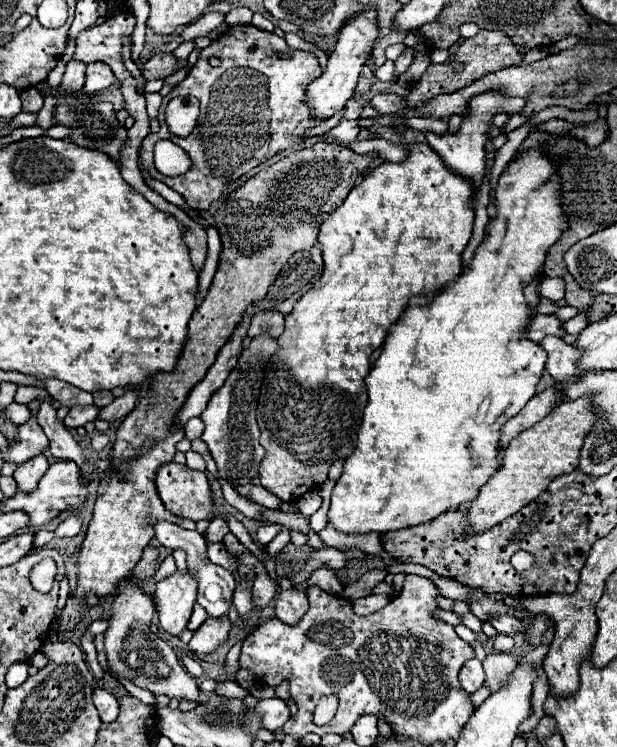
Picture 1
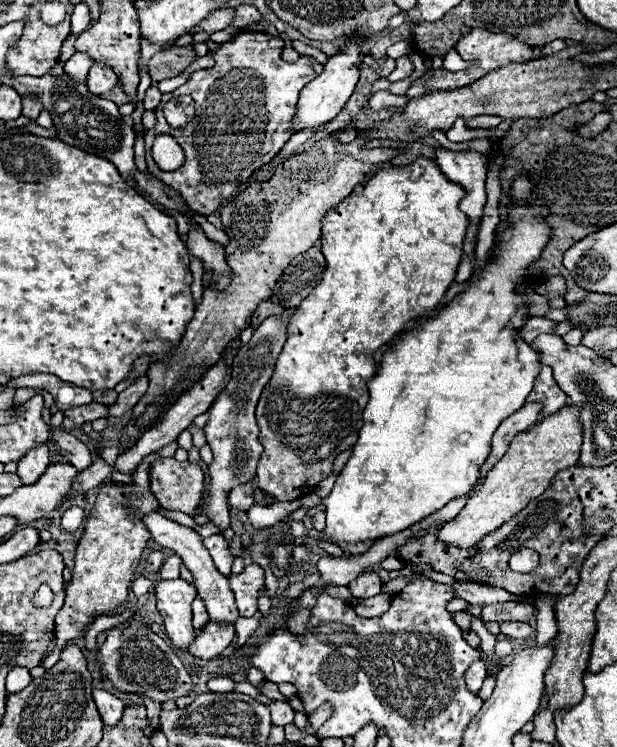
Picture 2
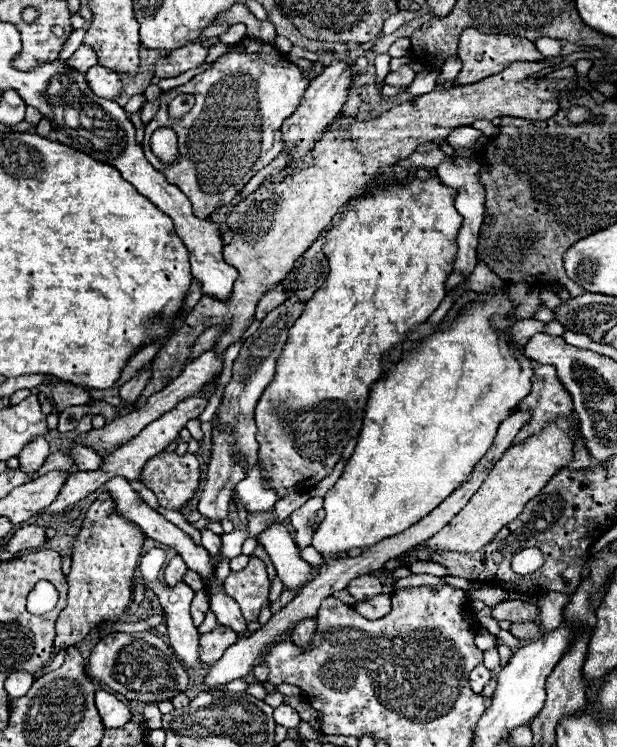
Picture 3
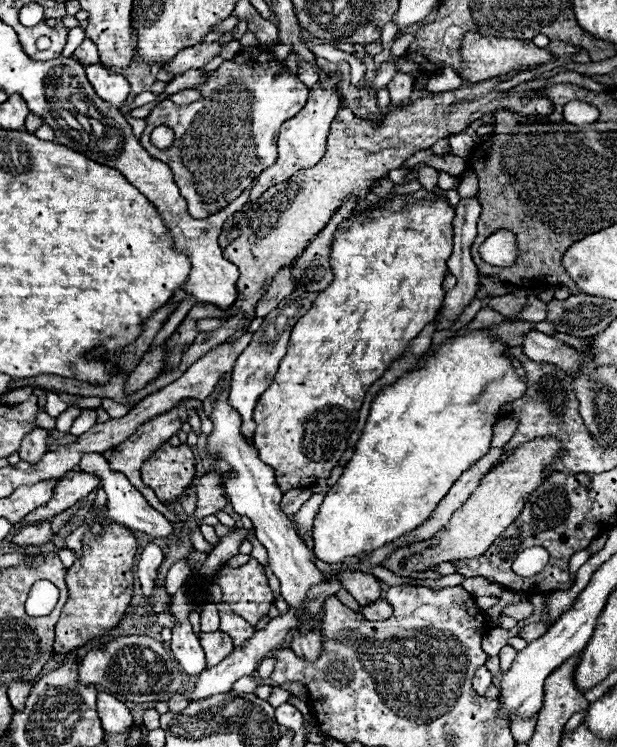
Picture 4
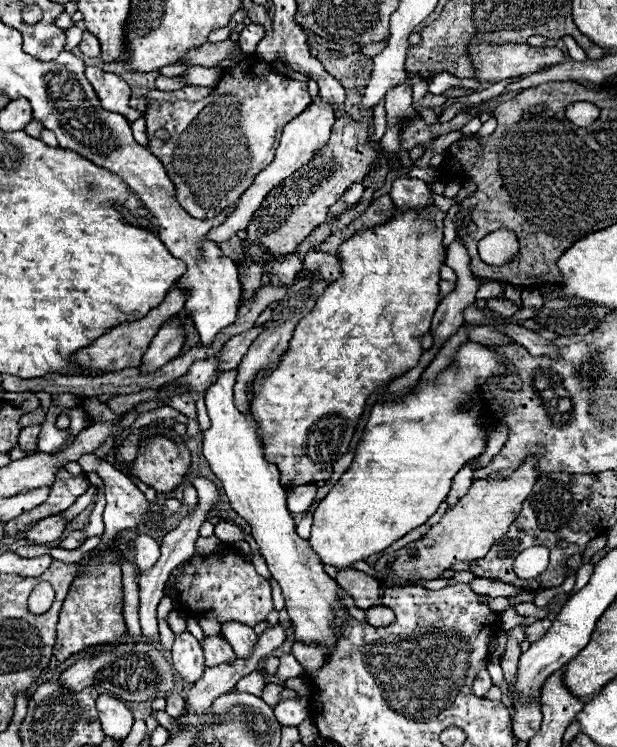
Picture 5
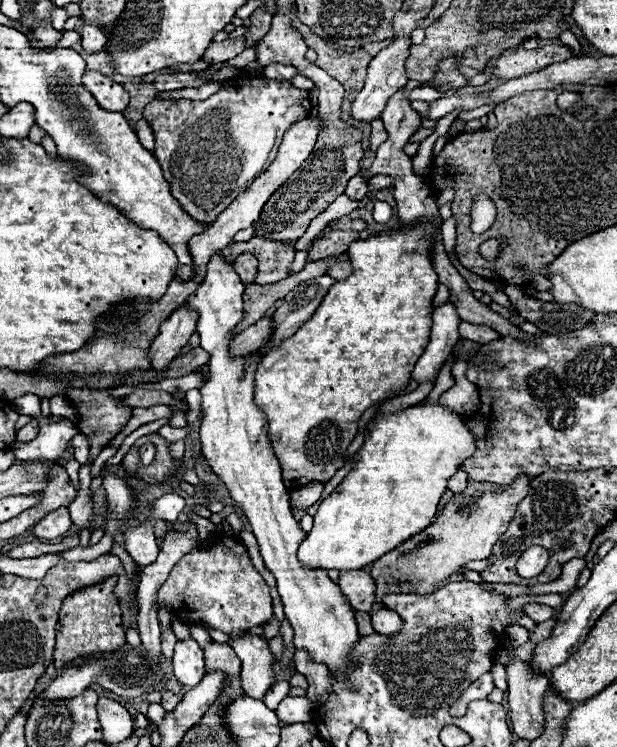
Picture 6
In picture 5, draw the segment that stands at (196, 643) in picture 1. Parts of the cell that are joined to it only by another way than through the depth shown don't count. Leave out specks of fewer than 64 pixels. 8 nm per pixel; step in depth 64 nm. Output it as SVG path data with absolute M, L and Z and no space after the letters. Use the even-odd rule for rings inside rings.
M206 636L202 640L202 648L204 648L204 656L206 656L206 666L232 662L236 658L236 654L232 652L232 646L222 636Z

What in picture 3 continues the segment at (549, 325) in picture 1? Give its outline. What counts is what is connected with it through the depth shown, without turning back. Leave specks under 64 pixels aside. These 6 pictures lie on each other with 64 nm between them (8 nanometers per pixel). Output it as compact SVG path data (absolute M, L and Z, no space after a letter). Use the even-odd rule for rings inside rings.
M530 318L530 320L520 320L518 324L512 324L506 332L512 338L512 342L524 346L528 342L528 338L532 338L536 332L544 332L544 328L546 328L546 322Z

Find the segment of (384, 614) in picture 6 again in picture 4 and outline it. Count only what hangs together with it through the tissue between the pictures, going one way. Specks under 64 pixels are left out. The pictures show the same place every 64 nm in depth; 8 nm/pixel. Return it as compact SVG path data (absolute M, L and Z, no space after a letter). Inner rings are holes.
M378 598L378 600L372 602L372 604L360 606L360 614L362 614L366 620L378 622L378 620L386 620L388 616L392 616L392 606L388 604L386 598Z

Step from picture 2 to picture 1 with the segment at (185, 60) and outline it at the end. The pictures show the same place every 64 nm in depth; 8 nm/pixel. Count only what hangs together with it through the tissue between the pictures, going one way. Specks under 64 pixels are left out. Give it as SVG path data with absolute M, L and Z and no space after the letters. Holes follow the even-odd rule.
M156 54L152 56L144 66L142 66L142 76L146 80L164 80L166 76L172 74L176 58L172 54Z

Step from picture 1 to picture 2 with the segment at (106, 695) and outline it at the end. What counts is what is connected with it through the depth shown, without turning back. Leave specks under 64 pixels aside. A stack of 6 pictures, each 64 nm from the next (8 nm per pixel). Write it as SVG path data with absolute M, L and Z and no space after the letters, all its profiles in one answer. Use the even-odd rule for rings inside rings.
M94 690L94 702L96 702L96 706L98 706L98 712L100 712L104 724L114 726L114 724L120 722L122 710L124 710L122 700L118 700L116 696L112 696L112 694L106 692L106 690Z

